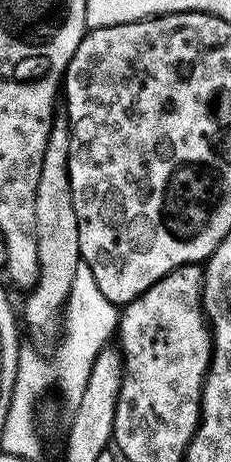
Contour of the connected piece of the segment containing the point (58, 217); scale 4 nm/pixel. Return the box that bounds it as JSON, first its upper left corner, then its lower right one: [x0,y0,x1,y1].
[20,118,82,341]

